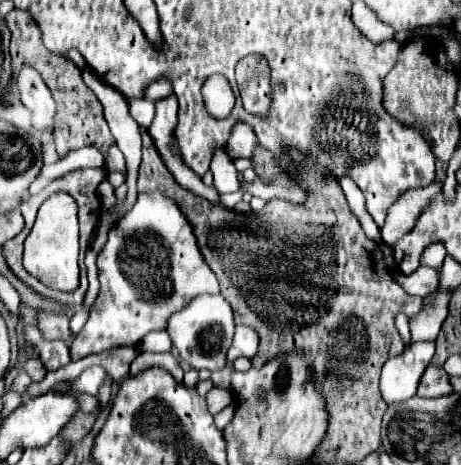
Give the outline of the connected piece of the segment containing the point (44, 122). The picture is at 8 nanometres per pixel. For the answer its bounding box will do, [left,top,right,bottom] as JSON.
[16,65,56,131]

